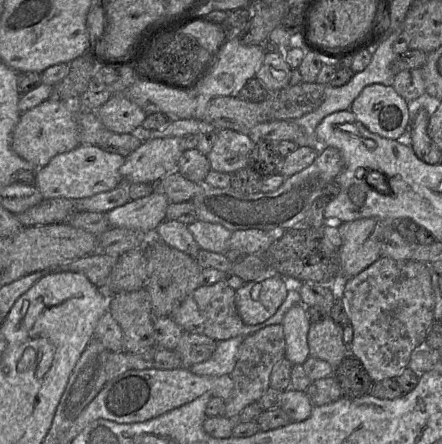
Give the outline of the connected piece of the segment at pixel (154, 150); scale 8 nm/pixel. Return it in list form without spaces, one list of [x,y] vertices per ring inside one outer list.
[[[181,137],[154,138],[125,157],[120,174],[125,183],[153,183],[177,170],[185,150]]]

